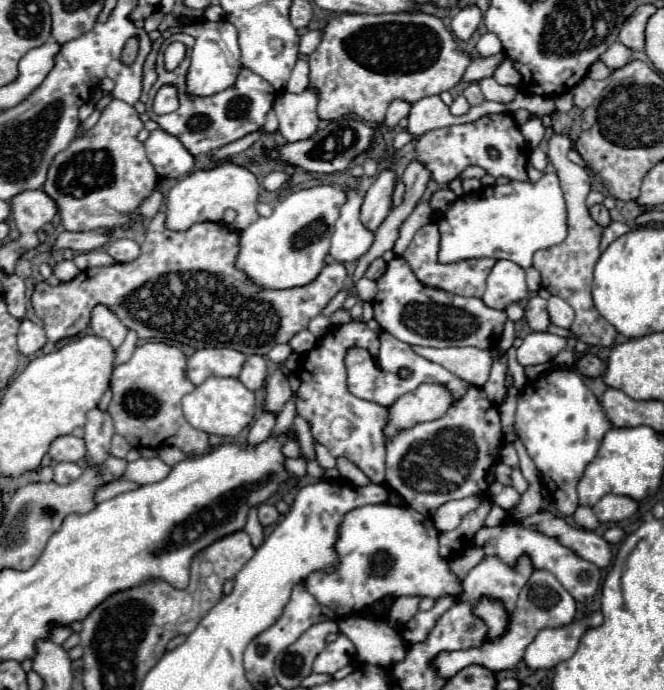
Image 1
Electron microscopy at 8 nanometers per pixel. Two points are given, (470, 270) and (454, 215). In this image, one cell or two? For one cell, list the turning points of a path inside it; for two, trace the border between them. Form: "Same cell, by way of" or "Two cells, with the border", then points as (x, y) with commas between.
Two cells, with the border (440, 263), (444, 265), (449, 265), (459, 263), (460, 261), (480, 260), (483, 258), (492, 258), (496, 261)

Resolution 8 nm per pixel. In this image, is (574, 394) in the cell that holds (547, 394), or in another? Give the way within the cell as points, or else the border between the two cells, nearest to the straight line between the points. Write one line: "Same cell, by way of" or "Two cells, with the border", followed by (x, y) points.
Same cell, by way of (569, 400)

